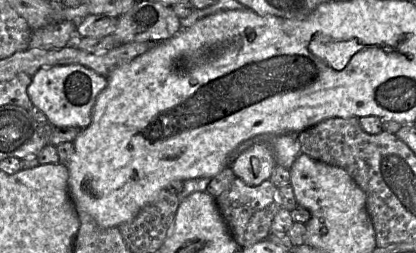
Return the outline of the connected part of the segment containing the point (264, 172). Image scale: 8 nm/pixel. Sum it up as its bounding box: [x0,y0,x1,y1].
[230,144,276,187]

